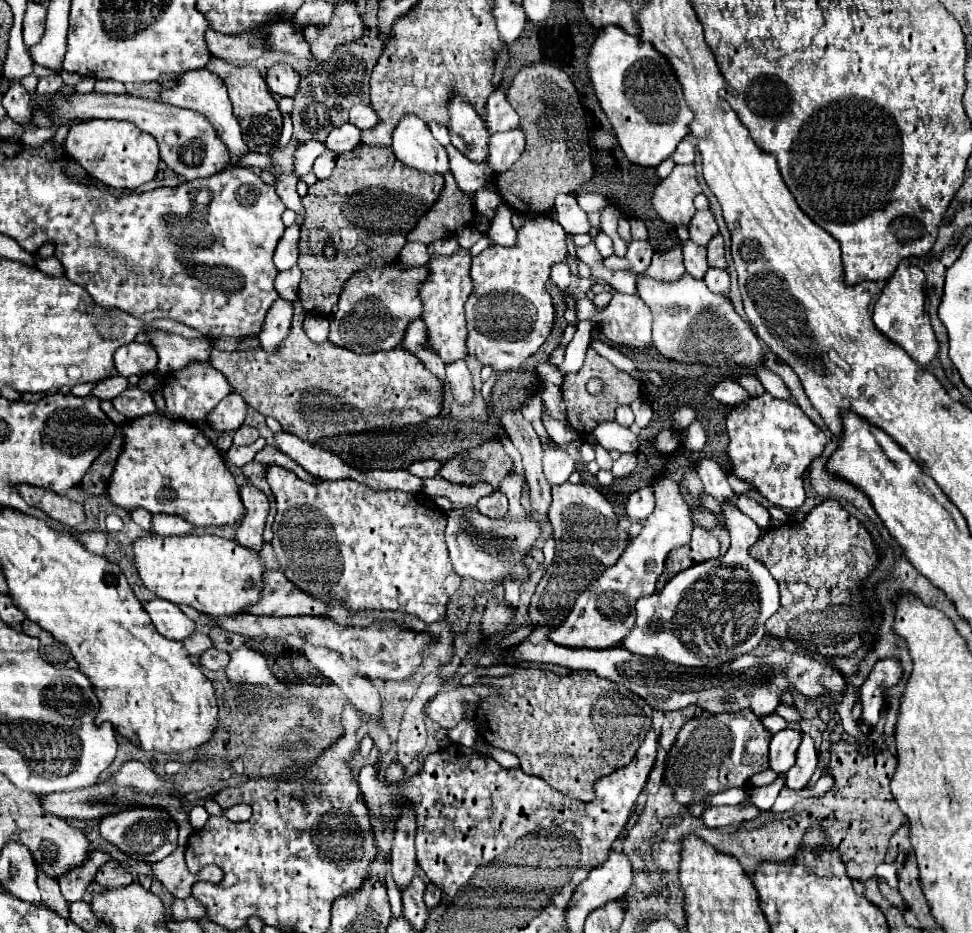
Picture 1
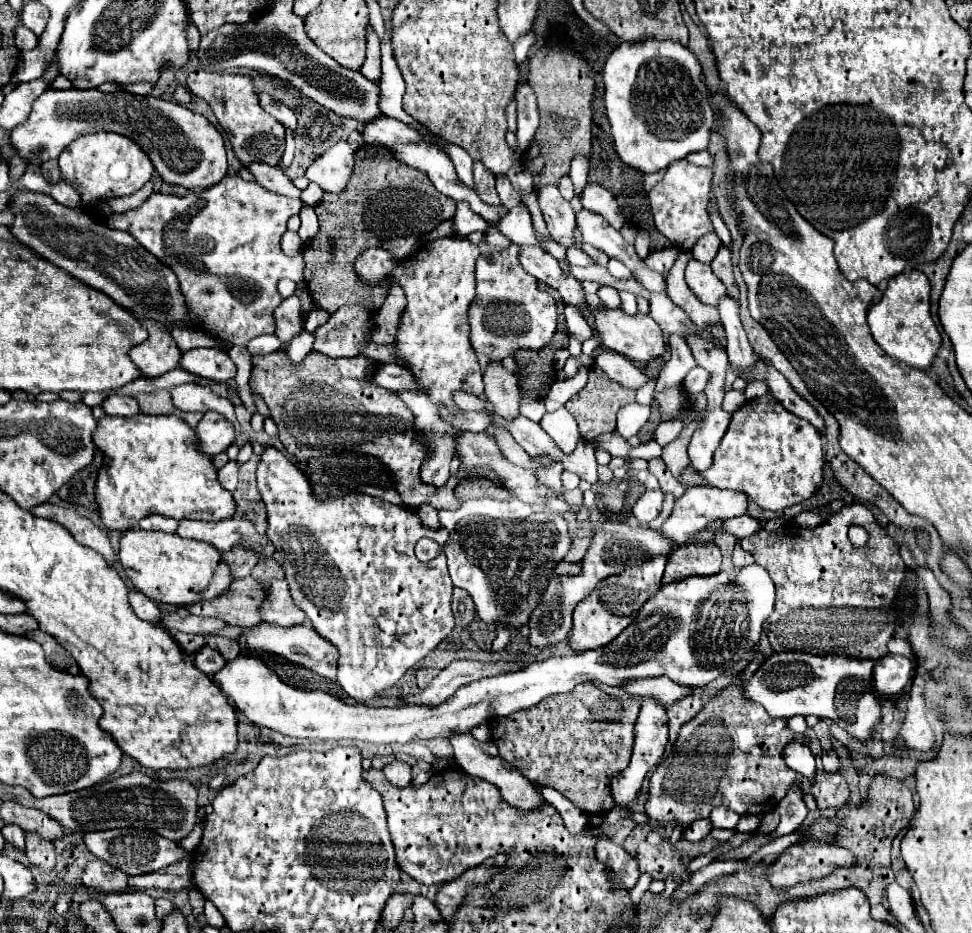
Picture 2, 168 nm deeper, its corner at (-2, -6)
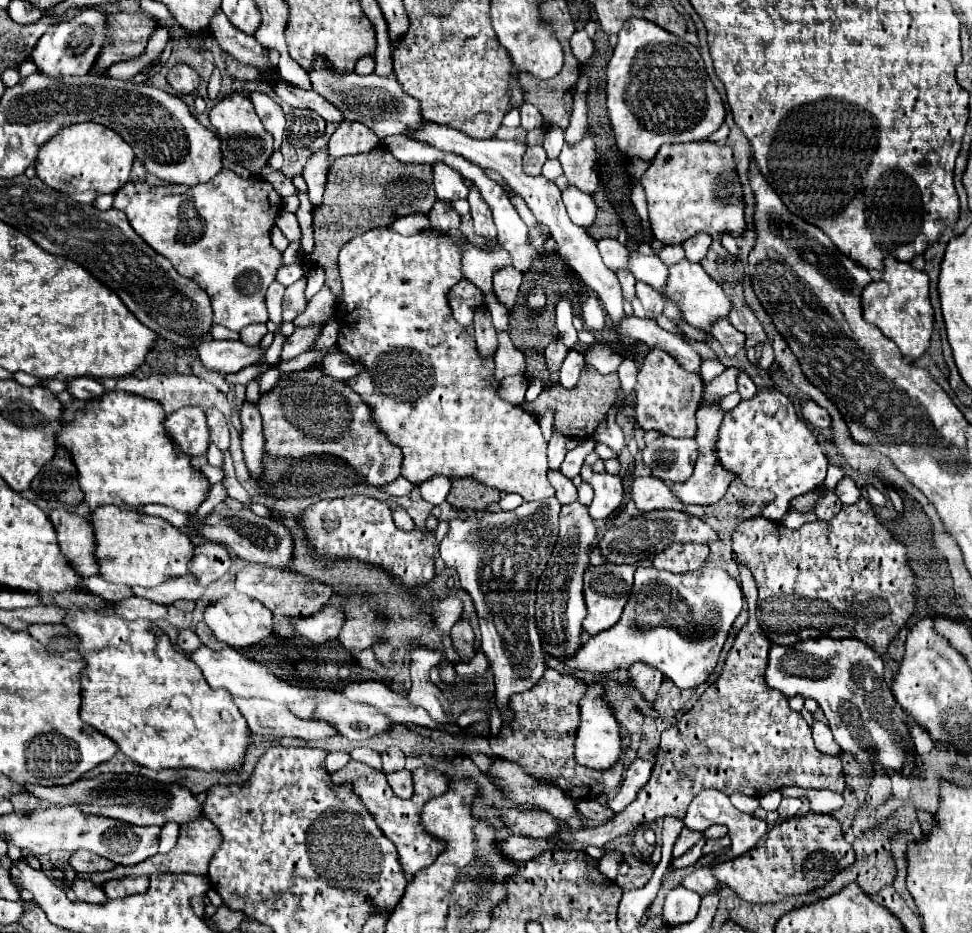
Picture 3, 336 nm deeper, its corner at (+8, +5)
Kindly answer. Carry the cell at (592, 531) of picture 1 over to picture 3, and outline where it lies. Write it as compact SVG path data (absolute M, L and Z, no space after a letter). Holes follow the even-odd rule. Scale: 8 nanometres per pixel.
M652 511L630 519L630 523L626 523L624 527L608 529L598 543L598 549L606 557L606 561L624 565L624 563L640 563L644 559L652 559L658 551L664 551L674 541L712 543L718 541L718 533L710 525L706 525L700 517L688 515L684 511Z

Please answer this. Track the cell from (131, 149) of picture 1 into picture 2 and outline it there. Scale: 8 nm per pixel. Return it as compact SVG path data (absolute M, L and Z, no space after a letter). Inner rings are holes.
M112 132L80 136L64 148L64 152L58 158L58 164L62 176L80 186L78 192L82 196L82 206L94 206L98 204L98 198L128 196L140 190L154 174L152 160L148 158L148 154L144 154L144 150L136 146L136 142Z

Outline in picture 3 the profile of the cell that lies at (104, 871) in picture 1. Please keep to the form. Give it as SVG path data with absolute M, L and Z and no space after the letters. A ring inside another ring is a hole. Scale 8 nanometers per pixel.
M76 851L68 861L76 873L104 873L116 867L116 863L110 863L110 859L102 859L90 851Z

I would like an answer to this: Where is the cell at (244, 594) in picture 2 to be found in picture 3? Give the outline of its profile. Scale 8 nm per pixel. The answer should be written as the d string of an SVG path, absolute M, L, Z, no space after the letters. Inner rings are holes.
M186 575L182 579L170 579L154 587L154 591L150 589L142 589L138 595L154 601L154 603L174 603L176 599L192 599L192 587L196 585L196 579L192 575Z

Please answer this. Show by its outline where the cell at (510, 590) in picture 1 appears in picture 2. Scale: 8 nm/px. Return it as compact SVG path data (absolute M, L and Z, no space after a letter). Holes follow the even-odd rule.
M498 626L498 628L496 628L496 640L494 640L494 644L492 644L492 650L502 650L502 648L510 642L512 632L514 632L514 630L508 630L508 626Z

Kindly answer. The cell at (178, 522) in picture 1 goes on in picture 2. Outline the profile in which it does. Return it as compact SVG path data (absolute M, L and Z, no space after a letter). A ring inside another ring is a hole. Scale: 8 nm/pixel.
M230 518L222 522L194 522L194 520L180 520L176 528L178 536L202 540L218 548L220 552L230 550L236 544L246 548L256 548L262 556L274 556L274 546L266 536L260 536L254 524L246 518Z

